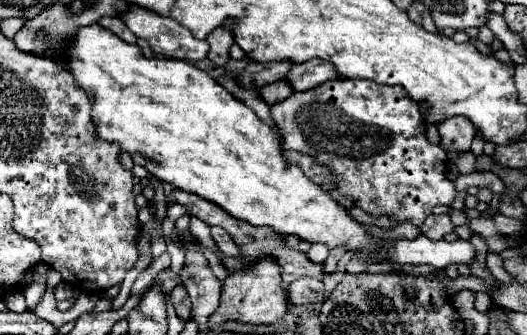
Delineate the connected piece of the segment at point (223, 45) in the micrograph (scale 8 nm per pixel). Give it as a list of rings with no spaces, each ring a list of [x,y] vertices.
[[[217,27],[215,31],[211,31],[207,35],[207,43],[209,43],[209,59],[217,65],[217,67],[225,67],[229,61],[229,49],[235,43],[233,35],[231,35],[231,27]]]

